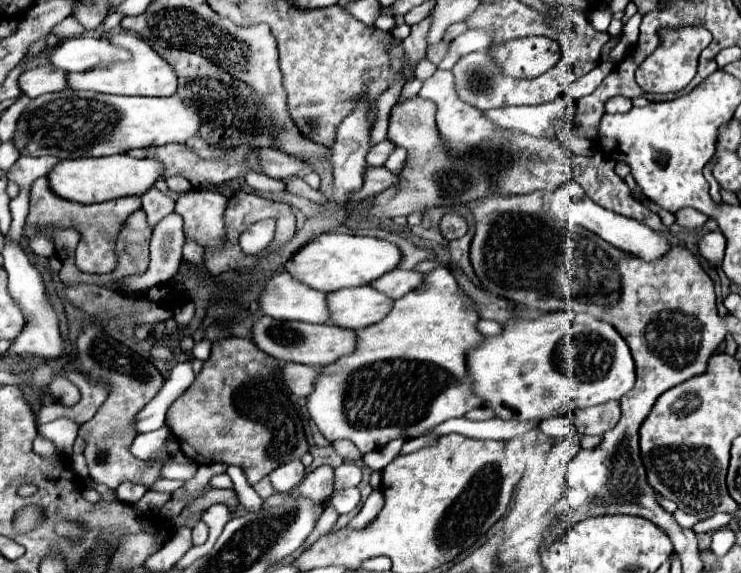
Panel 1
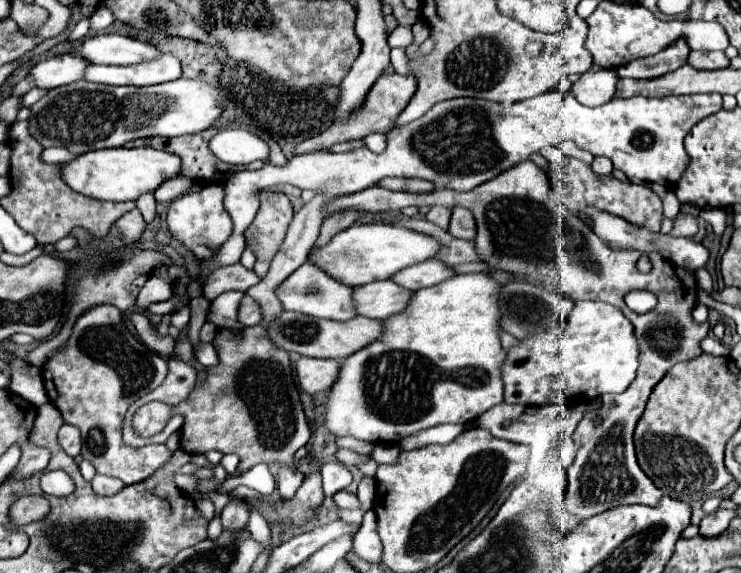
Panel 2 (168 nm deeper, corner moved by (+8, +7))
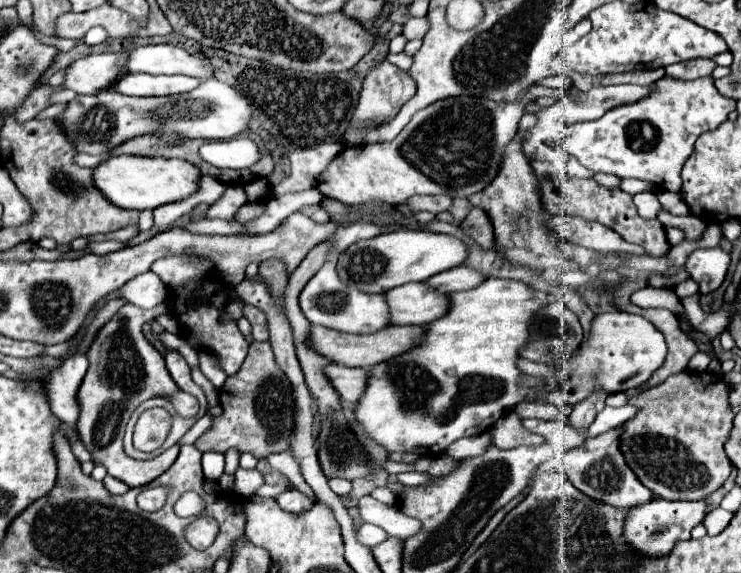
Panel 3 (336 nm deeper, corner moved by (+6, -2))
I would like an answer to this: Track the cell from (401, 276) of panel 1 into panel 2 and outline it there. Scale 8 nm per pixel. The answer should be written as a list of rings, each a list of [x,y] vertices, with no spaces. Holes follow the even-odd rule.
[[[431,259],[431,261],[423,261],[423,263],[417,263],[417,265],[411,265],[399,273],[395,273],[393,281],[407,287],[407,289],[421,289],[421,287],[411,287],[411,285],[437,285],[449,277],[453,277],[455,271],[445,265],[443,261],[437,261],[437,259]]]

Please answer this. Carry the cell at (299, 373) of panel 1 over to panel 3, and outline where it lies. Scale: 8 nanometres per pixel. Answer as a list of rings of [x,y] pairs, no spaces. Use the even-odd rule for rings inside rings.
[[[327,364],[323,368],[325,376],[329,378],[331,386],[339,394],[341,400],[345,402],[357,402],[357,398],[365,392],[365,374],[367,370],[363,368],[347,368],[339,364]]]

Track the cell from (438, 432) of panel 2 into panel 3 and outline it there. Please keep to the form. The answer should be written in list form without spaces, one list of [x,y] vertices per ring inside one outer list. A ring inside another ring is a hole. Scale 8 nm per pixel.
[[[483,432],[479,436],[469,436],[469,438],[455,440],[453,446],[449,444],[449,448],[445,450],[445,454],[451,456],[451,458],[455,458],[455,460],[463,460],[463,458],[469,458],[469,456],[483,454],[489,446],[491,446],[491,438],[489,438],[487,432]]]

